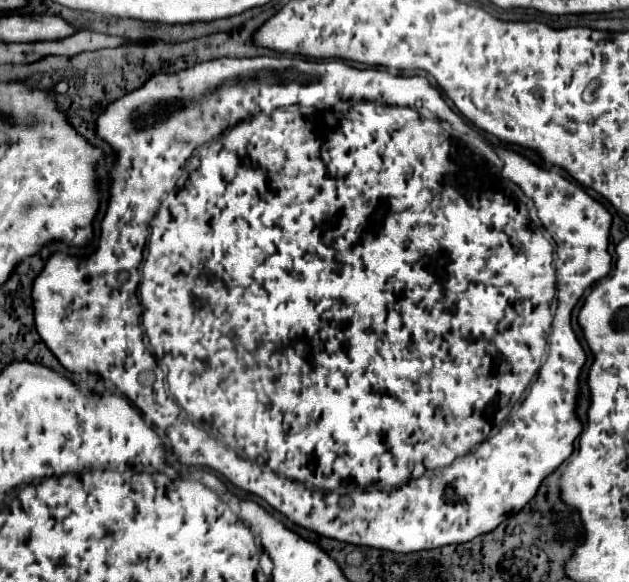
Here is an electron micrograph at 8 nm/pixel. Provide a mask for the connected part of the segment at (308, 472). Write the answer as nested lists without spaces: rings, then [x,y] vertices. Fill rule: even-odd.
[[[299,57],[213,59],[173,75],[153,75],[139,89],[109,103],[95,121],[95,133],[115,151],[115,163],[109,171],[109,205],[101,221],[99,247],[93,251],[93,259],[67,253],[47,257],[45,267],[33,281],[35,327],[65,369],[99,373],[129,397],[147,421],[165,431],[181,463],[219,471],[233,485],[265,499],[293,523],[319,535],[393,553],[413,553],[467,543],[493,531],[509,515],[521,511],[535,497],[543,479],[573,453],[573,441],[581,433],[577,399],[587,353],[571,327],[571,311],[583,293],[611,271],[607,247],[613,217],[601,203],[563,175],[539,167],[521,153],[503,147],[491,149],[481,133],[467,135],[473,133],[473,127],[465,125],[451,111],[427,79],[391,75],[377,69],[355,69],[343,61],[305,61]],[[529,201],[535,205],[541,225],[553,237],[555,249],[543,231],[533,225]],[[553,253],[557,253],[557,269],[553,267]],[[557,283],[559,307],[553,319],[551,301],[555,299]],[[547,339],[549,357],[543,365]],[[447,485],[457,491],[461,503],[443,501]]]

